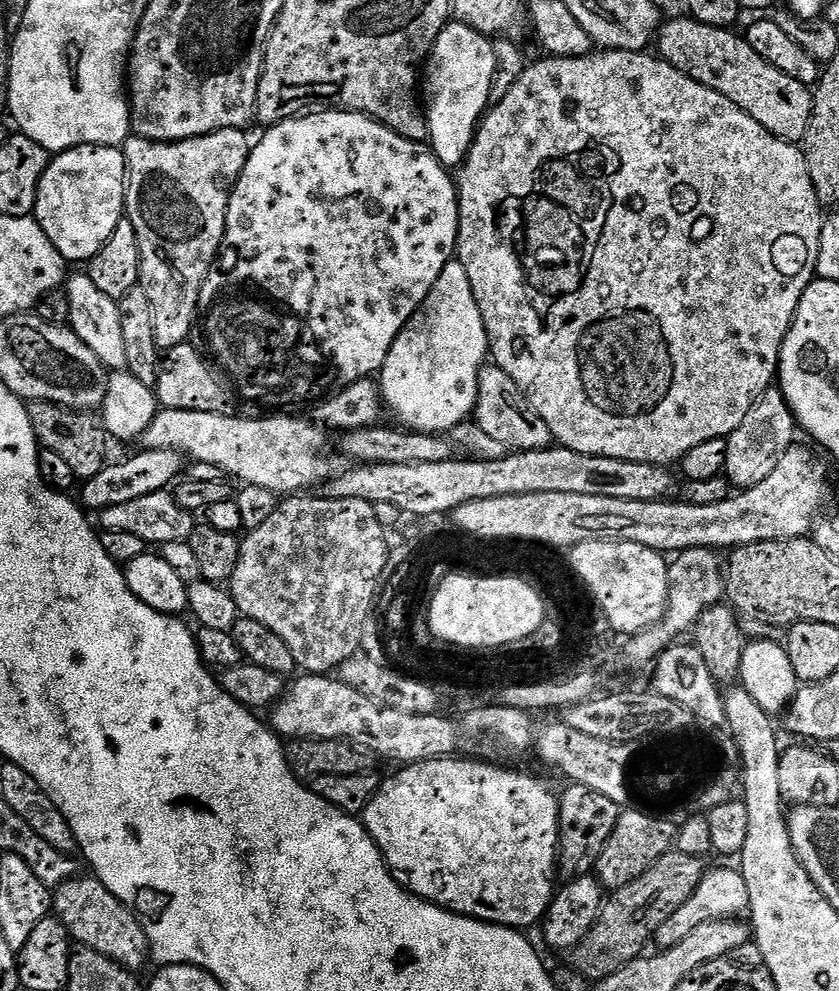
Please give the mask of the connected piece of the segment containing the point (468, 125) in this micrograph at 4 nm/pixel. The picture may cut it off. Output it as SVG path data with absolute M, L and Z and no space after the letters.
M450 22L438 34L422 68L422 104L428 121L432 153L445 168L456 170L468 158L472 139L490 107L491 82L495 76L493 41L478 30Z

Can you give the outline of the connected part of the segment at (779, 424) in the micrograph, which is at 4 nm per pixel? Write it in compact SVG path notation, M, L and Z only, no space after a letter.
M773 386L754 402L750 414L738 430L734 430L732 436L727 437L728 449L726 450L723 475L728 475L728 480L736 490L745 490L758 486L760 482L770 477L770 474L777 469L782 456L794 445L798 436L798 425L792 417L790 406L786 402L779 387Z

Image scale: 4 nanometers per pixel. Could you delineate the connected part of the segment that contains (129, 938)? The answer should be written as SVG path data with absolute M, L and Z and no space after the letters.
M73 878L55 889L55 919L64 923L64 929L79 947L94 950L133 974L139 973L148 952L148 939L144 928L136 921L135 914L122 902L118 902L118 898L114 898L114 894L110 894L110 890L106 890L100 880L87 879Z

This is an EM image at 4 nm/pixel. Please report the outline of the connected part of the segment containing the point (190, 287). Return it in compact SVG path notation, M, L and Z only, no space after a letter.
M224 128L221 132L211 132L209 136L162 144L132 134L122 146L128 167L124 210L140 243L142 279L138 288L141 293L144 291L150 320L191 320L197 323L196 307L200 304L200 287L221 255L232 187L248 161L250 140L244 135L239 128Z

